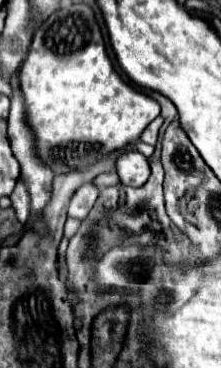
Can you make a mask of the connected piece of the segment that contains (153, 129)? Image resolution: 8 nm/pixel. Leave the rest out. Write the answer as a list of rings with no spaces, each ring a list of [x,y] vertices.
[[[159,116],[159,118],[155,118],[155,120],[145,128],[145,132],[141,134],[141,140],[143,140],[143,142],[147,142],[147,144],[151,144],[151,146],[155,146],[161,124],[163,124],[163,118],[161,118],[161,116]]]

